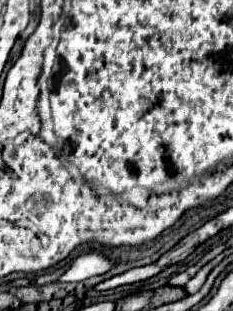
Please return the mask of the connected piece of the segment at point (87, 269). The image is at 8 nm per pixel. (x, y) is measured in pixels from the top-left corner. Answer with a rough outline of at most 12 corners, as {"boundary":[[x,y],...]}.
{"boundary":[[101,253],[79,255],[59,281],[85,281],[113,267]]}

